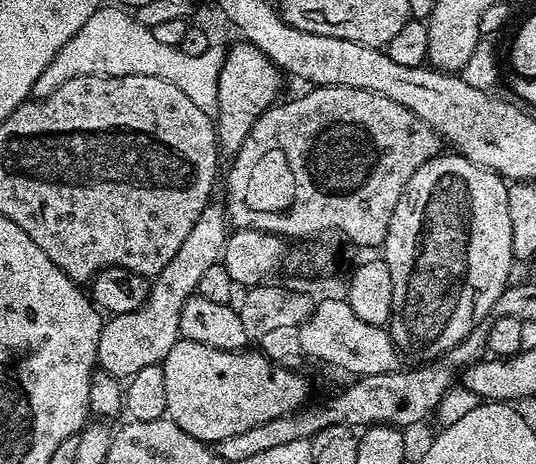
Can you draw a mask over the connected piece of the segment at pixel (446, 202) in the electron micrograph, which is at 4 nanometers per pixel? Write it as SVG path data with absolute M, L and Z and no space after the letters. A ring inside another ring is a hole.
M455 152L449 155L449 158L444 158L445 156L431 158L429 162L422 164L422 168L418 168L418 172L414 172L414 176L410 176L410 184L406 184L398 205L394 207L394 216L390 216L390 228L386 232L386 240L382 247L382 257L390 268L390 280L394 284L394 304L386 329L401 355L408 357L409 354L410 357L417 358L415 361L420 364L441 358L447 350L454 348L454 344L466 340L466 336L470 336L470 332L474 332L474 328L478 328L478 324L491 315L494 302L510 285L508 277L512 274L512 266L514 267L512 257L514 239L510 233L509 183L493 170L482 168Z

